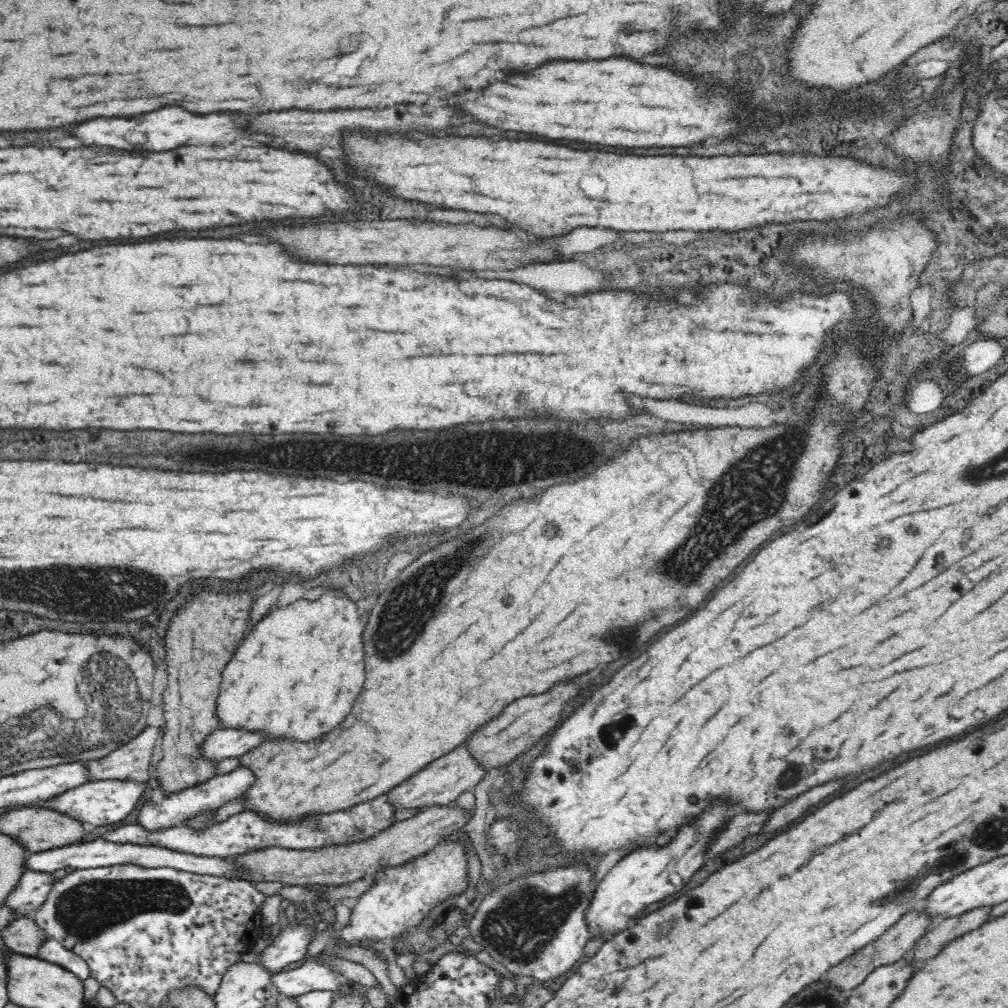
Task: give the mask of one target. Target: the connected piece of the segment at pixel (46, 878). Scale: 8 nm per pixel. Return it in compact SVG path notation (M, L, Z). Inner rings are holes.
M26 870L3 905L6 905L14 916L32 916L47 899L52 884L54 881L50 873Z

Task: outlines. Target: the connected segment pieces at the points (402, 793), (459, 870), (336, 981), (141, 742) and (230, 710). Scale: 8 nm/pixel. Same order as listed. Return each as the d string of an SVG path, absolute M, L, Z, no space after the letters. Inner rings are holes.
M460 745L413 774L408 780L389 789L389 792L386 793L388 795L386 803L392 805L395 811L411 809L416 815L430 807L447 805L452 800L456 800L463 792L473 790L485 772L484 767L480 767L480 763L476 763L476 759L470 755L470 751Z
M442 839L431 851L405 865L386 867L374 874L377 883L360 896L352 908L352 922L339 932L340 942L360 944L360 940L384 940L416 926L432 910L436 902L446 900L450 894L468 891L469 875L466 854L460 842L448 843Z
M307 961L303 966L296 969L290 969L288 971L270 975L270 983L276 986L278 994L292 998L317 990L331 992L336 990L342 981L342 976L336 975L330 968L328 968L328 966L318 963L317 961Z
M164 726L146 727L108 756L84 762L84 767L88 769L86 781L120 779L120 781L146 783L149 779L156 740L161 738L163 730Z
M330 590L316 602L298 600L288 608L278 608L258 622L236 650L232 662L222 672L222 684L216 702L221 728L244 729L260 733L264 741L310 742L338 726L352 710L364 684L364 644L362 632L366 616L360 618L352 600L338 600L338 590Z

